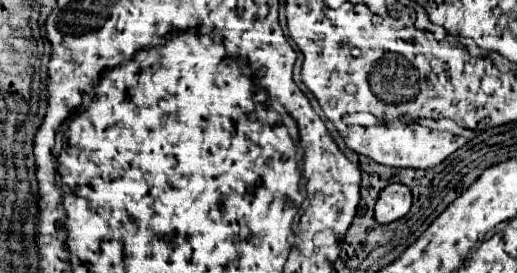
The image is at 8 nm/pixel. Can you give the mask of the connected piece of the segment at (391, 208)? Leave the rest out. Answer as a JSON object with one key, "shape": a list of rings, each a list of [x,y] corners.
{"shape":[[[400,183],[386,185],[380,191],[376,207],[374,207],[376,221],[382,225],[392,223],[392,221],[404,217],[410,211],[410,205],[412,205],[412,193],[406,185],[400,185]]]}

